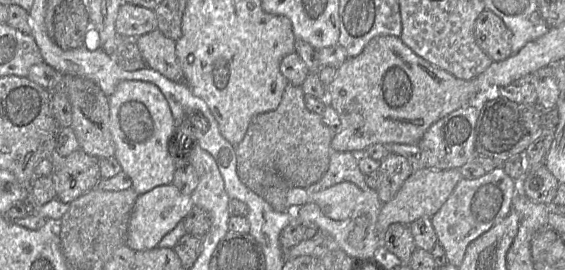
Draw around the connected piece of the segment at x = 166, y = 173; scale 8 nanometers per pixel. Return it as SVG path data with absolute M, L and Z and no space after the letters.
M125 80L109 96L109 107L110 132L115 143L114 156L122 172L131 178L132 188L142 195L155 187L172 184L177 168L170 145L177 123L161 90L149 82Z

